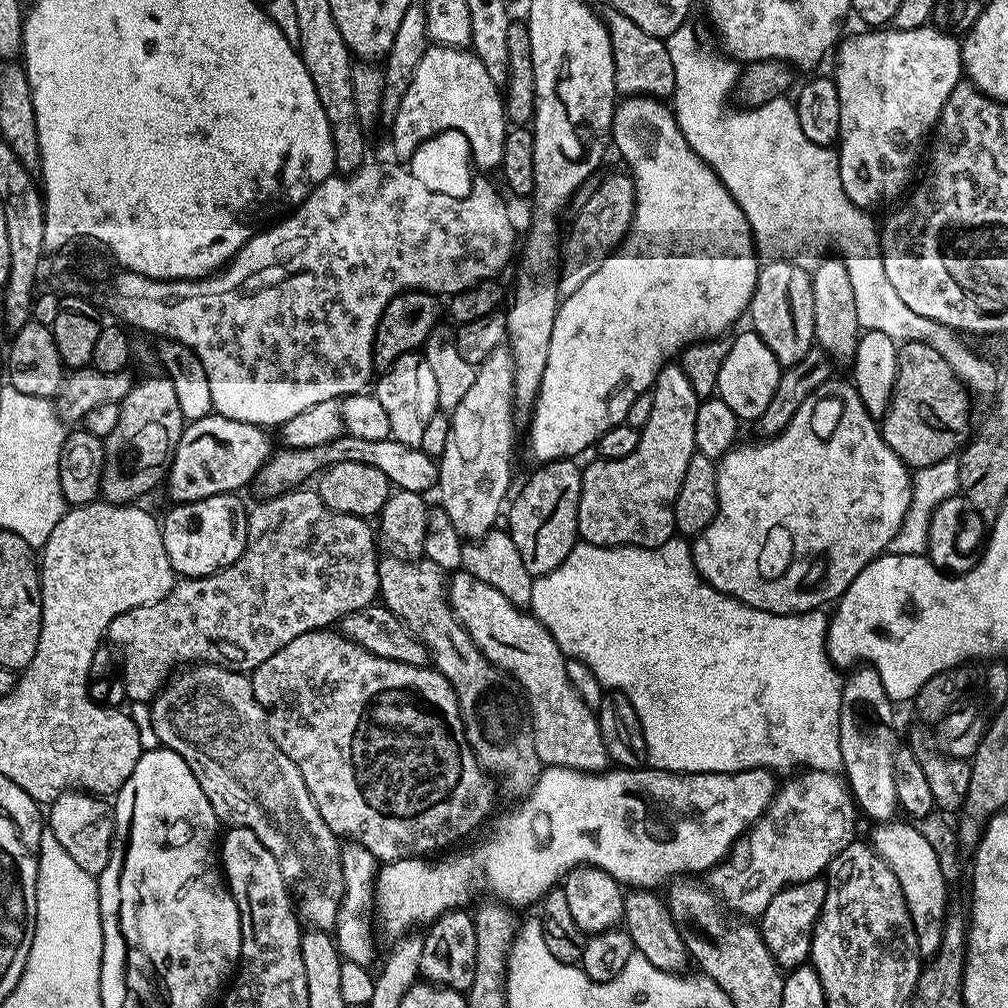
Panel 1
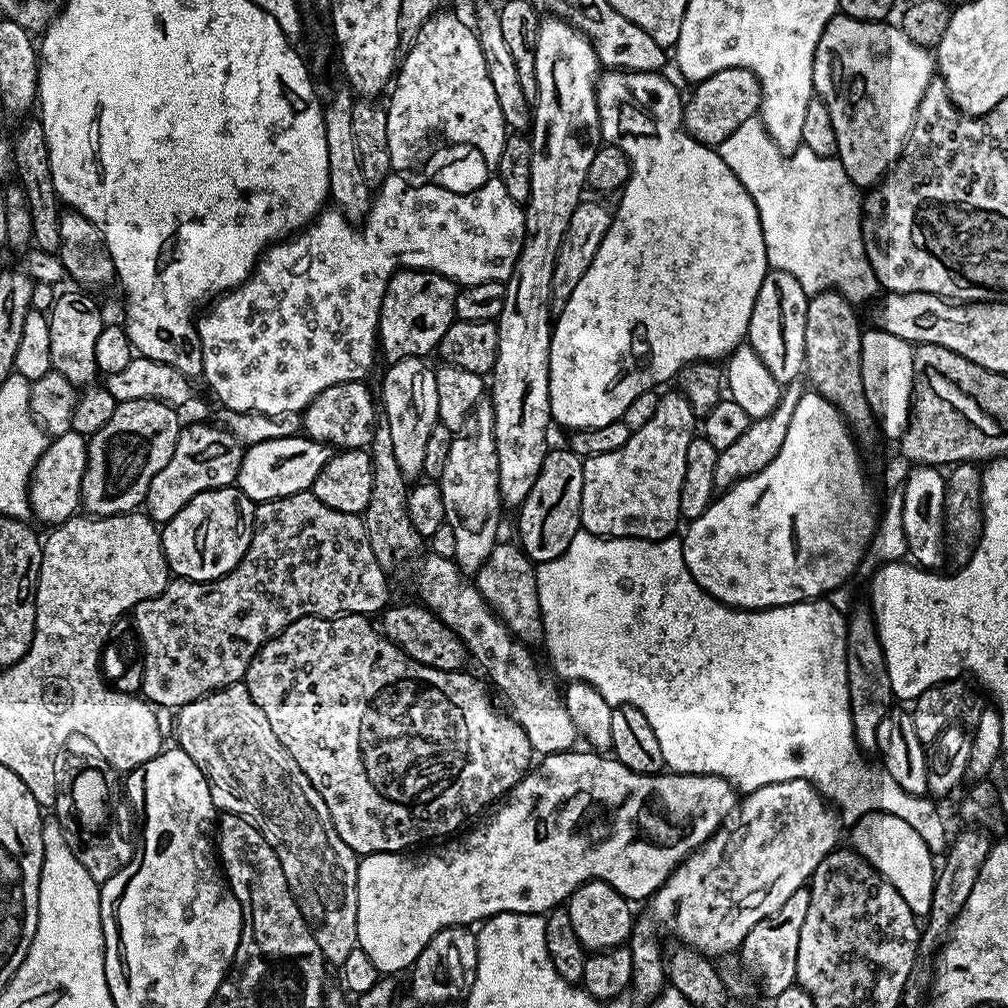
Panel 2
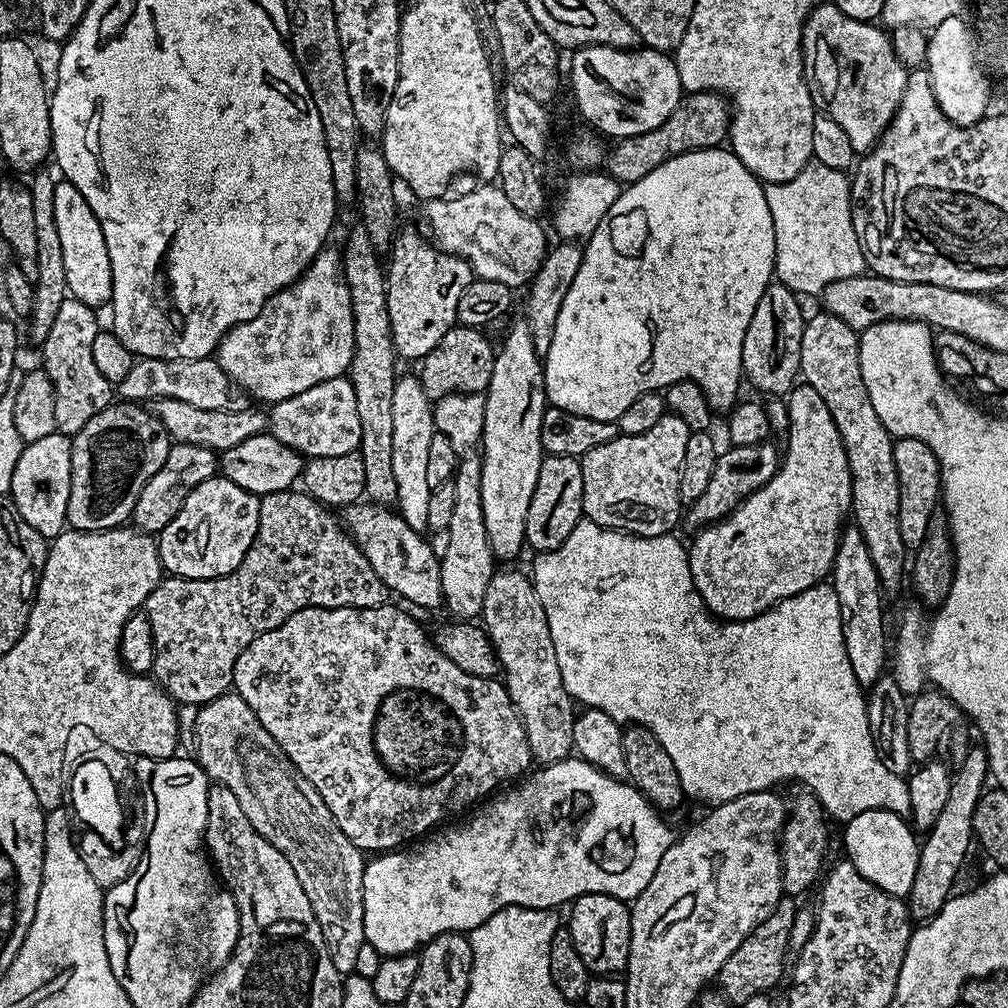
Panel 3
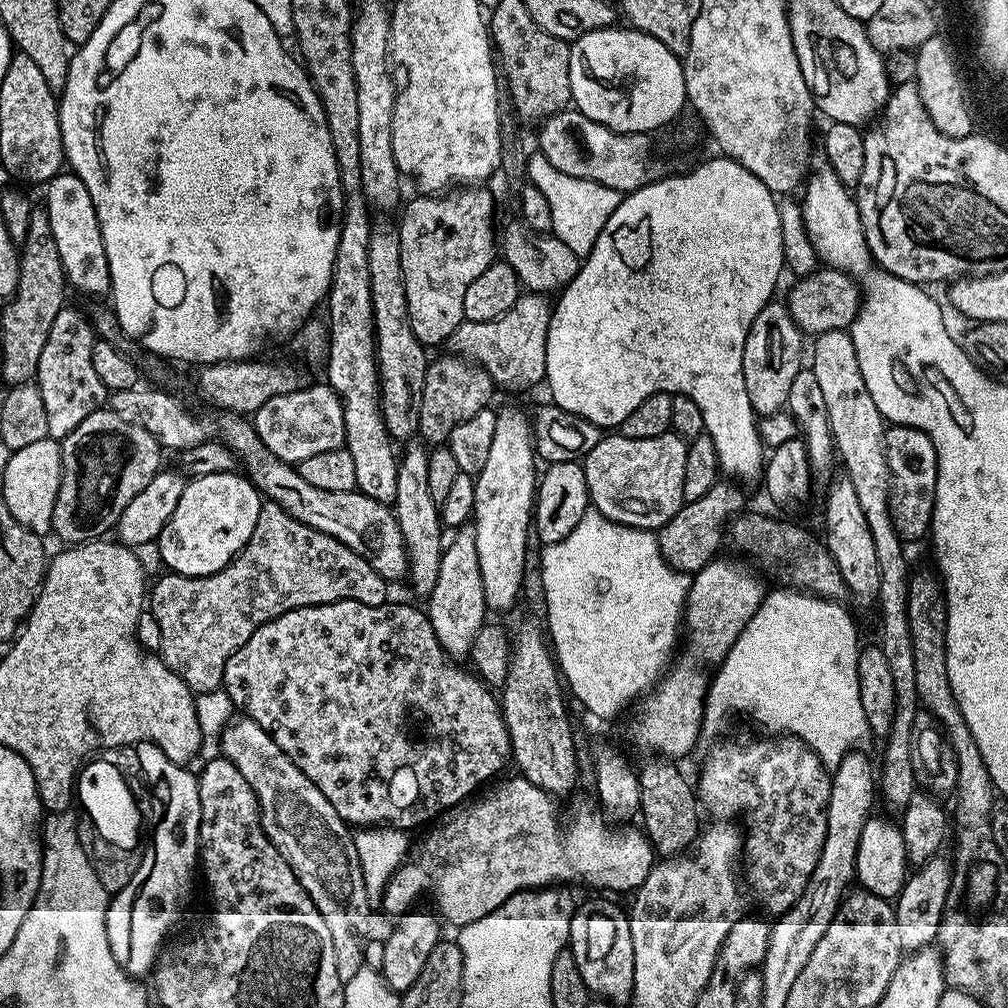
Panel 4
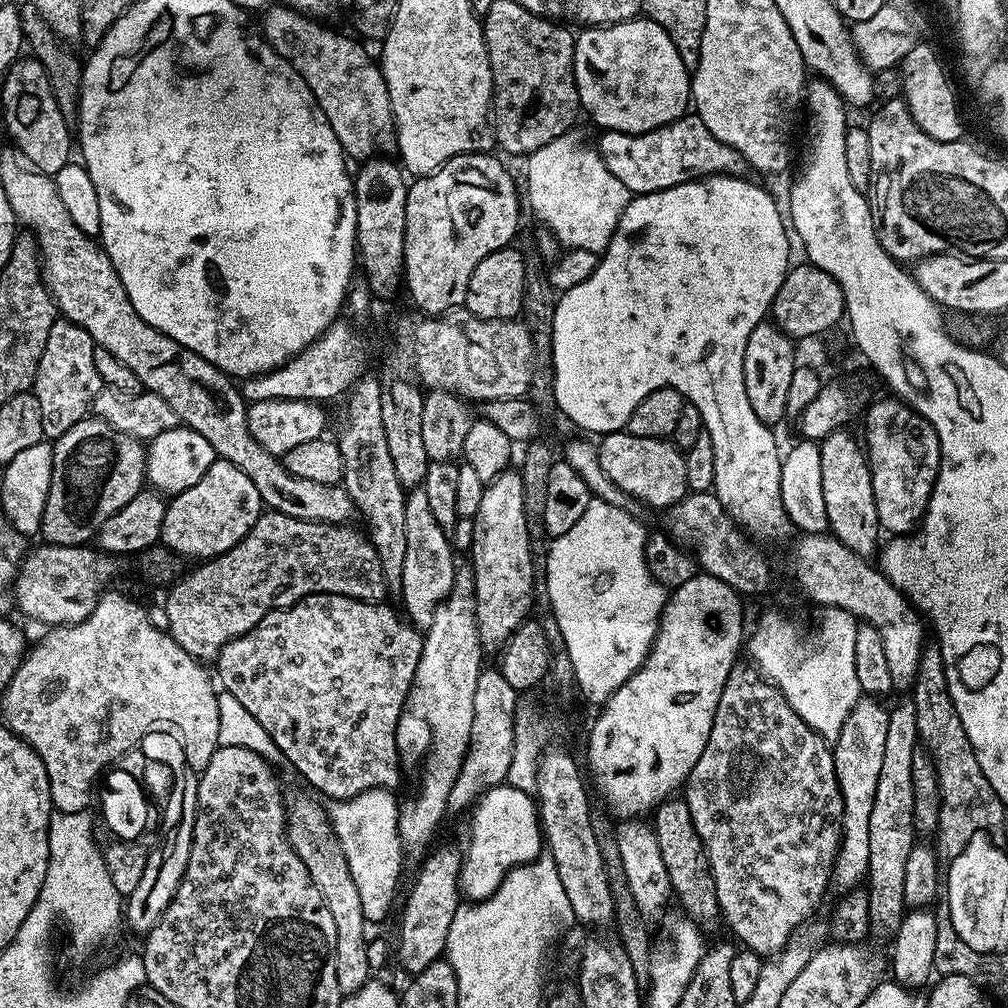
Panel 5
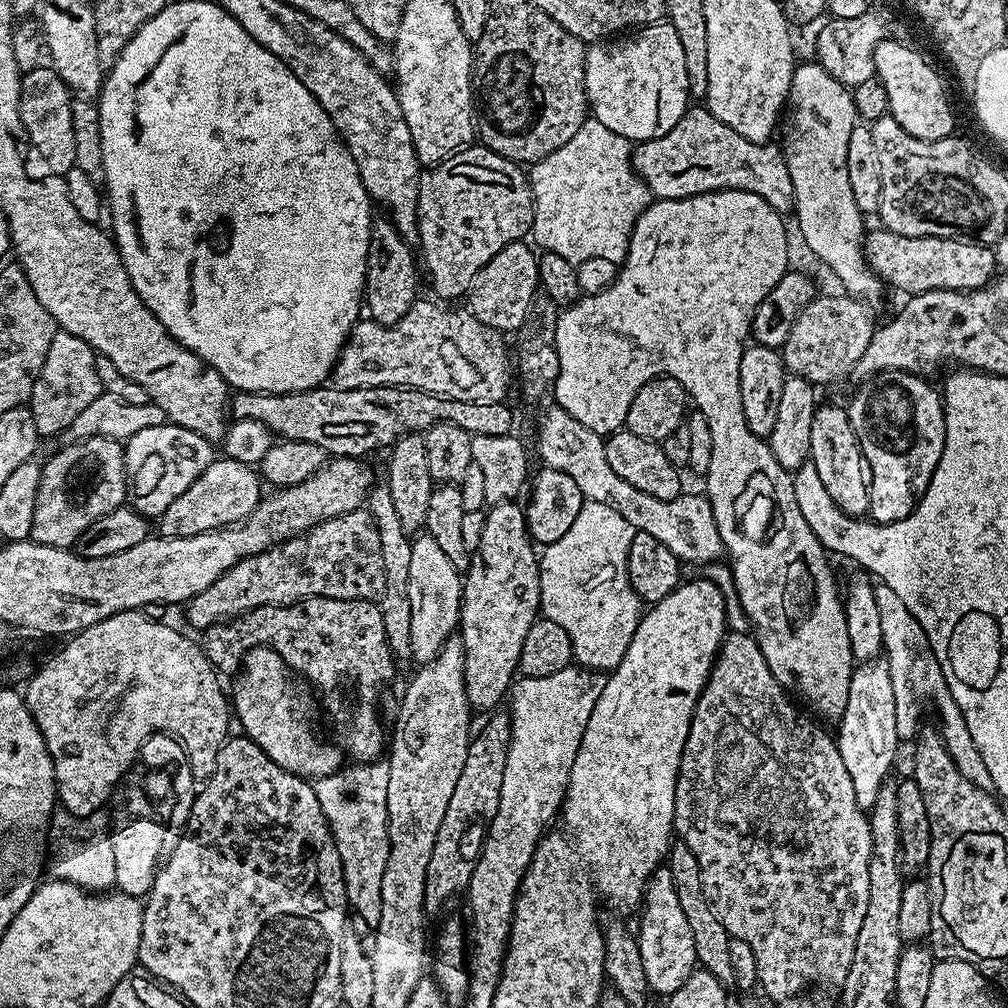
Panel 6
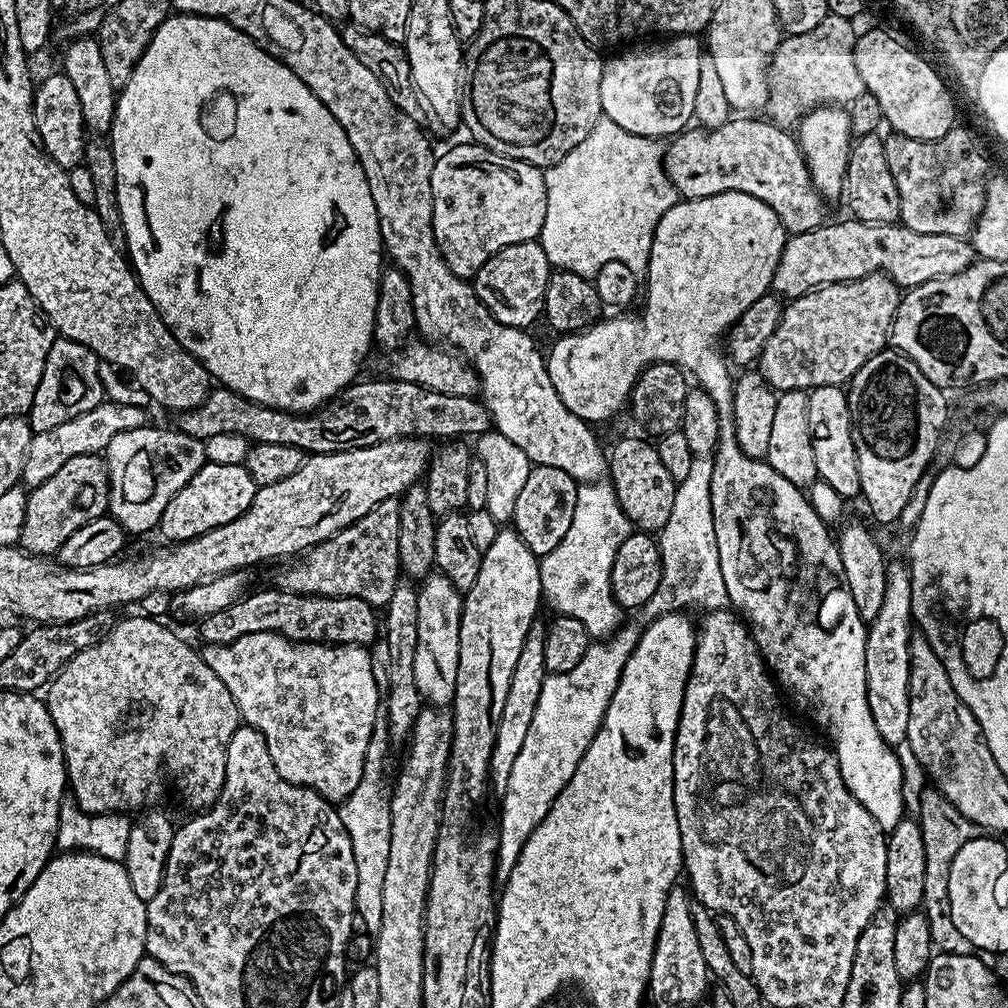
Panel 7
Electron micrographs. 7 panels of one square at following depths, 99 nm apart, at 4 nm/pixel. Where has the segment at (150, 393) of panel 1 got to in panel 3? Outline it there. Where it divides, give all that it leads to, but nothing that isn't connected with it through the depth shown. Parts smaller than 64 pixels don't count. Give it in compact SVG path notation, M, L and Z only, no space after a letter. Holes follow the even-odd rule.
M113 402L72 437L67 527L73 532L119 528L131 517L142 486L162 470L173 441L156 415L136 402Z

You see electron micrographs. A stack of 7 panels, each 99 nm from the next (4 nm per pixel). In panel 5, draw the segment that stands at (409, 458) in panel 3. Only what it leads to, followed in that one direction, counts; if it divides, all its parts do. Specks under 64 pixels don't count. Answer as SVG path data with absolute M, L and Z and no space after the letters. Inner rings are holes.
M423 487L411 489L406 496L406 563L402 565L398 595L404 599L403 611L415 627L426 630L434 622L434 610L438 610L454 586L458 567L455 558L449 533L434 519Z

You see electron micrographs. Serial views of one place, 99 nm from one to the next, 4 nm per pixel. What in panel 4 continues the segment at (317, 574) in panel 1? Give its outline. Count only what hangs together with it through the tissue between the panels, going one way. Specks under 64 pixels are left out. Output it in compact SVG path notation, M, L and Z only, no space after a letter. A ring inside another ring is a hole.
M264 502L260 506L258 522L254 526L254 534L250 534L246 546L242 546L239 554L222 570L218 570L209 576L164 574L164 577L153 588L151 585L150 611L154 614L154 618L158 622L158 630L162 630L162 646L158 655L164 661L165 666L170 670L174 670L174 674L178 674L184 679L186 686L192 689L193 693L199 694L214 691L223 685L224 667L226 666L226 662L230 662L230 654L234 654L240 649L248 641L250 634L254 634L254 630L258 630L258 626L262 626L268 620L278 618L295 608L305 608L306 606L314 606L315 604L329 604L330 602L338 602L339 600L353 600L354 602L362 602L370 606L378 606L389 599L388 588L389 585L374 571L370 566L370 562L366 562L366 558L354 554L354 550L350 550L350 546L338 542L338 538L330 538L330 534L322 534L318 530L314 530L310 526L298 522L298 518L294 518L288 512L283 512L280 505Z

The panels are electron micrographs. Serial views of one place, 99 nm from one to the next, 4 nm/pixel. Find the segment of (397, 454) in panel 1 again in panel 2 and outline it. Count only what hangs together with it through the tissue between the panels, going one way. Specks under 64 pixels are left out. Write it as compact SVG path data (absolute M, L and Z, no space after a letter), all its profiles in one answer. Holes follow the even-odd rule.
M303 434L274 438L274 442L258 442L245 447L242 466L238 466L235 487L254 502L286 498L311 489L314 478L322 474L322 466L334 454L329 445L311 440Z

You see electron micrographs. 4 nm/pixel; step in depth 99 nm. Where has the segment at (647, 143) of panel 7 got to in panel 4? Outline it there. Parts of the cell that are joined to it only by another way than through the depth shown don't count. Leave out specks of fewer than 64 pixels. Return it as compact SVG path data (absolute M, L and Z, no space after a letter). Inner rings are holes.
M538 150L533 151L528 157L526 178L529 183L538 186L538 190L546 194L546 202L550 202L550 214L554 218L554 235L566 242L566 246L570 246L570 250L574 250L576 256L588 256L594 242L598 242L598 234L602 234L602 226L606 226L610 214L618 210L622 199L621 192L593 180L574 178L570 174L562 174L562 170L554 170L554 166L550 166L550 162L546 162L546 158Z

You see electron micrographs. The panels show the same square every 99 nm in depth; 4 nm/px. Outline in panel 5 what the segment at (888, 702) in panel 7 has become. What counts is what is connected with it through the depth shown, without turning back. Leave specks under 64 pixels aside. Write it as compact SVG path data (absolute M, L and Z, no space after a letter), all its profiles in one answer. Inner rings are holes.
M861 698L853 706L852 712L840 731L840 737L834 742L834 755L836 758L836 781L840 787L842 798L842 814L839 818L840 849L836 852L836 863L832 866L831 879L840 890L852 890L856 884L865 879L868 874L870 862L870 809L874 807L874 790L878 786L878 774L882 771L882 753L886 746L886 722L888 712L883 708L881 701L876 698Z

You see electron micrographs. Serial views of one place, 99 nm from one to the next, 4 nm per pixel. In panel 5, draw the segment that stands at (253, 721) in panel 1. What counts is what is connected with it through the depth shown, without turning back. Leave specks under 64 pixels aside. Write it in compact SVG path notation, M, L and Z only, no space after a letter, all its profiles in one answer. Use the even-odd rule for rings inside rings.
M296 796L290 800L290 807L286 812L286 835L288 844L298 854L310 878L318 886L326 910L330 910L334 918L336 931L334 974L338 978L338 990L341 994L355 994L362 990L362 986L374 972L366 954L368 945L366 935L364 936L366 921L361 899L358 898L358 887L354 886L354 880L350 876L342 844L331 828L325 805L323 803L320 805L321 801L316 800L311 800L308 796Z

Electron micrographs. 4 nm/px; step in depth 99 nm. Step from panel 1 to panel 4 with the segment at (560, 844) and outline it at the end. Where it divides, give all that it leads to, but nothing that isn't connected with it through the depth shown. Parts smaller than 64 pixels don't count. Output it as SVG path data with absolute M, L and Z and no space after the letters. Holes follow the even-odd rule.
M519 774L513 776L513 780L501 779L499 782L496 782L501 782L501 784L493 783L491 786L485 787L479 794L473 795L471 798L465 800L464 803L456 805L455 808L448 809L447 812L443 813L443 815L427 829L427 831L429 830L428 837L421 842L420 849L416 852L416 857L414 857L414 852L411 858L404 860L400 868L389 878L389 882L382 893L382 903L384 902L384 908L392 915L392 918L403 916L405 912L409 911L409 909L415 905L412 903L414 903L423 892L428 891L432 891L432 900L436 903L437 909L435 908L435 911L438 913L439 919L444 922L449 920L450 923L456 924L455 926L463 926L470 922L478 922L478 918L486 918L486 914L498 910L498 906L505 904L514 894L538 888L547 888L549 886L560 886L563 885L563 880L577 880L578 883L589 884L592 888L609 888L612 892L628 892L627 894L635 893L636 889L642 886L642 882L646 882L646 878L650 874L654 863L654 853L652 851L652 843L639 827L616 826L620 828L611 828L611 826L607 824L609 821L606 819L605 813L598 807L597 801L589 798L589 800L576 800L569 806L568 817L564 820L564 833L560 836L560 816L556 813L557 801L538 786L531 784L525 776Z

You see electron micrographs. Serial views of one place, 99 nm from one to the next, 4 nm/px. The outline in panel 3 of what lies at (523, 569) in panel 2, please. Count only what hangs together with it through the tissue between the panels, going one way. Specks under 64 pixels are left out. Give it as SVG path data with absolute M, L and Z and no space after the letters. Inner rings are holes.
M504 566L493 571L490 586L486 586L482 627L496 648L496 659L502 669L502 683L508 689L512 705L520 716L522 726L526 730L526 742L532 751L532 759L537 765L557 764L559 760L567 760L573 755L574 722L577 713L572 712L574 701L562 682L562 670L558 670L558 654L554 651L554 638L550 638L550 622L546 622L546 610L542 610L542 602L538 602L536 587L532 578L517 572L512 566Z

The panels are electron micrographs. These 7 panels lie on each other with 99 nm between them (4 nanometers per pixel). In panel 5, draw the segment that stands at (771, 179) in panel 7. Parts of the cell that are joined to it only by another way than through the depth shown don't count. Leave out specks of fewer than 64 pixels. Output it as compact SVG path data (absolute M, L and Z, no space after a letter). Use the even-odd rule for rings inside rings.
M689 114L673 124L661 123L651 130L601 131L598 151L606 162L606 170L626 186L629 193L661 192L707 176L743 177L749 171L747 162L726 142L718 142L699 116Z

